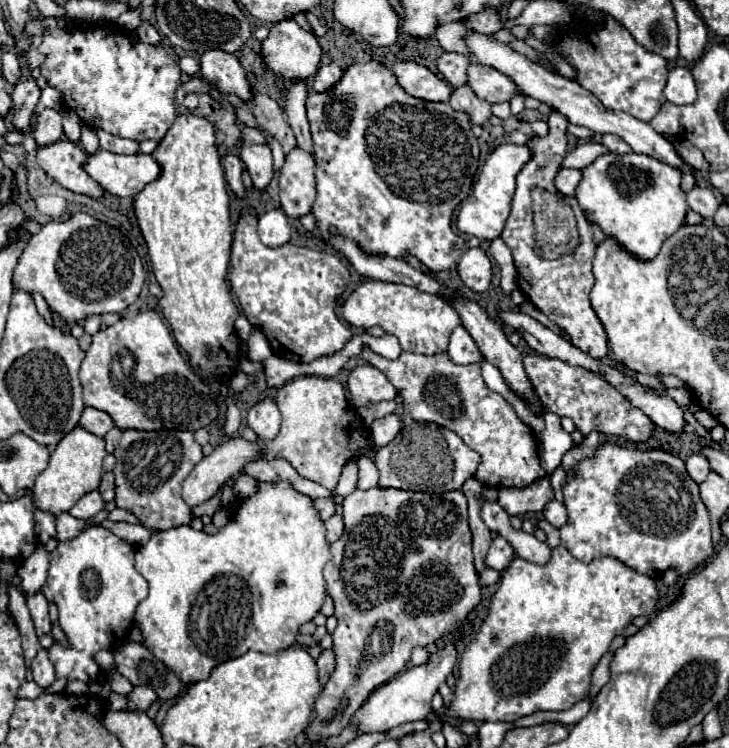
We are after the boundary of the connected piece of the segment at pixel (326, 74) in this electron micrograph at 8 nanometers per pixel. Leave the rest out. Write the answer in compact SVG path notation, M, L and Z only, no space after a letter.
M332 62L330 64L324 64L324 66L320 66L320 70L314 76L314 90L316 92L330 90L332 86L336 86L340 82L342 76L344 76L344 70L340 66L336 66Z

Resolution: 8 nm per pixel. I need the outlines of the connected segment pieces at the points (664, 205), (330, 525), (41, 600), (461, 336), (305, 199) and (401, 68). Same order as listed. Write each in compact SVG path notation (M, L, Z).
M606 152L592 164L582 168L582 180L576 188L576 200L588 214L588 220L598 224L606 236L620 240L628 252L640 258L652 258L686 218L688 204L680 190L678 168L672 168L646 154L614 154Z
M334 514L332 518L326 520L326 530L328 530L328 542L336 542L342 532L344 532L344 522L342 522L342 516L340 514Z
M38 592L36 596L26 598L26 602L28 602L30 614L32 614L34 626L36 626L36 634L38 634L38 636L50 634L52 626L50 626L50 618L48 618L48 600L44 598L44 594Z
M458 326L452 336L450 336L450 346L448 346L448 356L454 364L472 364L472 362L482 362L482 354L476 348L476 342L468 334L464 326Z
M294 148L280 170L280 204L288 218L298 220L312 210L316 198L314 158Z
M396 62L392 66L392 74L396 76L398 84L414 98L430 100L430 102L448 102L450 100L450 86L432 74L428 68L416 62Z

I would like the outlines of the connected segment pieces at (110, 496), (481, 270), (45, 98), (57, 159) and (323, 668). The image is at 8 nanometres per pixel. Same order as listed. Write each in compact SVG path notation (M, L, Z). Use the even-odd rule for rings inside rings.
M106 472L102 476L102 482L100 482L100 494L104 496L106 502L112 502L114 500L114 472Z
M482 248L466 250L458 262L458 274L470 290L484 292L484 290L488 290L490 280L492 280L490 258L486 256L486 252Z
M50 84L42 90L42 96L40 96L40 102L38 102L38 106L36 106L36 112L34 112L34 120L32 120L32 122L36 122L38 112L44 110L44 108L54 108L54 110L62 110L62 108L64 108L62 92L56 90L56 88L50 86Z
M58 140L56 144L38 148L36 158L44 172L64 188L86 194L94 200L102 200L106 196L106 190L86 174L84 164L88 160L88 154L78 144L70 140Z
M332 650L322 652L320 658L316 660L316 666L318 666L318 682L320 682L320 686L324 686L328 682L328 676L334 672L334 656L332 656Z

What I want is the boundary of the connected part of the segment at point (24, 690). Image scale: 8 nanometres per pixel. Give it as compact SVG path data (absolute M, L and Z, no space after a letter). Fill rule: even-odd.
M24 680L18 688L18 696L24 696L24 698L32 698L32 696L40 696L40 692L44 692L44 688L36 686L32 680Z

